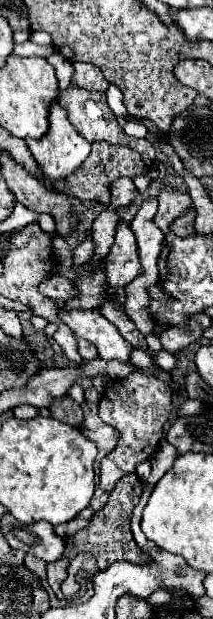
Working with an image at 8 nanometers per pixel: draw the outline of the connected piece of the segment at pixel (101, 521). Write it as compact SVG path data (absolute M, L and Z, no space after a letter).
M131 472L127 476L123 476L117 484L115 484L115 490L111 492L107 504L95 514L95 518L89 522L89 526L73 536L69 536L65 542L67 542L67 548L63 552L63 556L55 562L55 566L63 564L65 570L59 570L59 572L67 572L67 564L71 558L75 558L79 552L91 552L95 558L97 558L97 564L99 564L99 570L105 570L109 564L113 564L115 560L131 560L131 562L141 562L145 556L143 552L137 548L135 540L133 540L133 534L129 530L129 524L131 524L131 510L139 504L139 498L143 494L143 480Z

